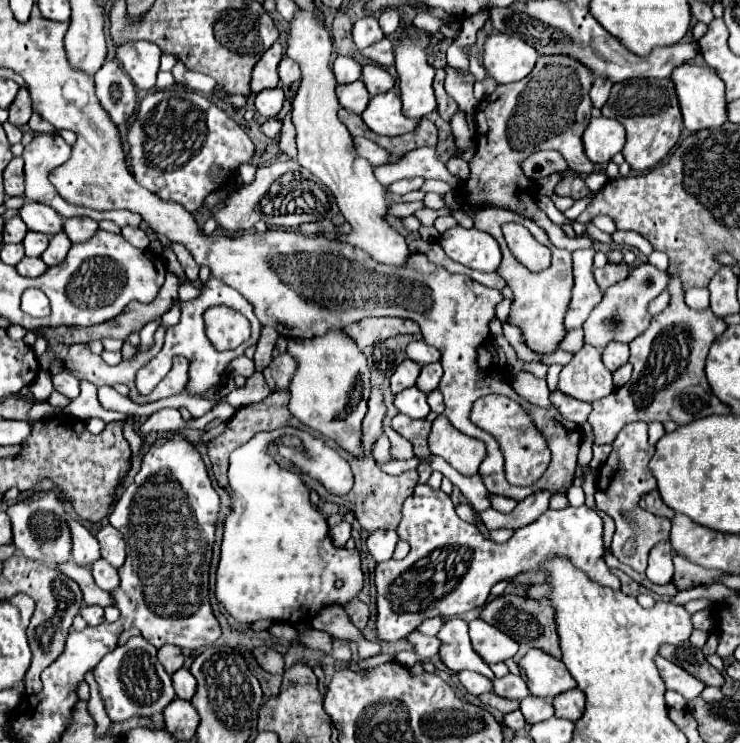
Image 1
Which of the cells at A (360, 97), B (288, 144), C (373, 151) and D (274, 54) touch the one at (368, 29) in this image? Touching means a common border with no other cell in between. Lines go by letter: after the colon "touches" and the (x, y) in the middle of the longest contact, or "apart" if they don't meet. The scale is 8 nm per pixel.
A: apart
B: apart
C: apart
D: apart

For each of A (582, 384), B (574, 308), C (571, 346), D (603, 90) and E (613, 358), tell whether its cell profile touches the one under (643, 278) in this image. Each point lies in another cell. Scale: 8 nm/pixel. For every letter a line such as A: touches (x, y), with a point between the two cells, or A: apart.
A: touches (593, 346)
B: touches (591, 309)
C: touches (583, 335)
D: apart
E: touches (617, 342)

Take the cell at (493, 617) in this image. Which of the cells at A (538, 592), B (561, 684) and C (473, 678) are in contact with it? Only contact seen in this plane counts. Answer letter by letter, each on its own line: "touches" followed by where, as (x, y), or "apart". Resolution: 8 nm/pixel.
A: touches (536, 600)
B: touches (545, 652)
C: apart

